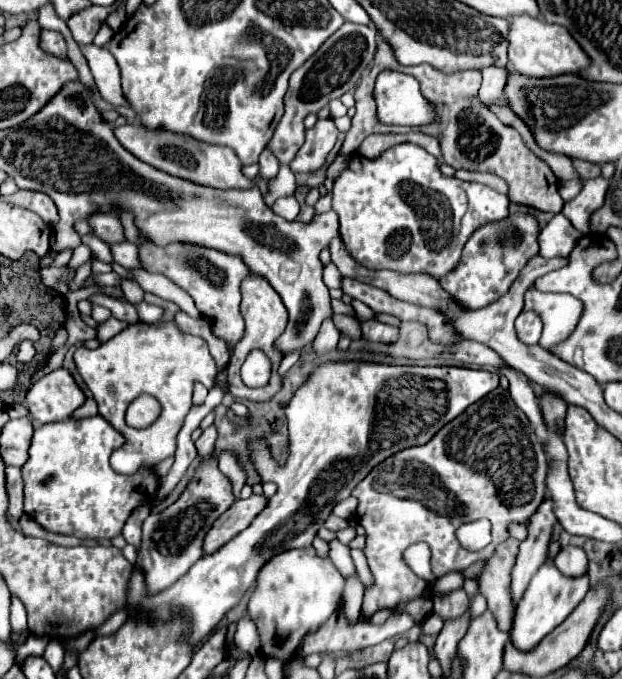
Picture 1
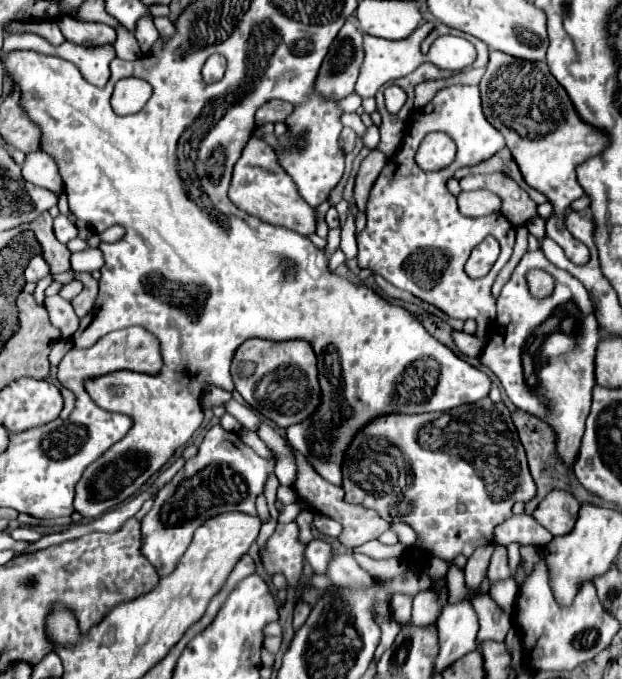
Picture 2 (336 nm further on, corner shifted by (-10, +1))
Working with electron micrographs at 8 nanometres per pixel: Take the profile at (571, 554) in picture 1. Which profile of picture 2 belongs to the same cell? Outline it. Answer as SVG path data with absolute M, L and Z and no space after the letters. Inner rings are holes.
M552 490L532 512L534 520L542 524L552 536L568 534L578 518L578 500L568 490Z

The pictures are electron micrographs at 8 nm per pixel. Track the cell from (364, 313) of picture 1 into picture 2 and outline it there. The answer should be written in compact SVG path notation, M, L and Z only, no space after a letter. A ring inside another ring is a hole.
M454 332L454 342L456 346L460 348L460 352L464 352L466 356L478 356L482 346L480 346L480 340L470 336L470 334L464 334L464 332Z

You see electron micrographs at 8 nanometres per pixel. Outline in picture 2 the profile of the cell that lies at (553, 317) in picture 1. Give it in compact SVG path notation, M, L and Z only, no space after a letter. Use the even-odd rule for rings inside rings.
M542 250L526 252L512 272L510 280L504 284L498 300L496 300L496 318L490 326L486 348L480 354L480 362L488 366L502 382L508 398L520 408L530 414L538 414L538 418L546 418L554 430L558 430L558 450L562 450L562 458L566 462L576 462L582 434L584 434L584 422L590 412L592 402L592 388L596 384L594 380L594 354L596 346L600 342L598 322L594 316L592 300L582 286L580 280L576 280L572 274L556 268L552 262L546 260ZM530 270L544 270L554 278L554 292L546 298L534 298L526 284L526 274Z

